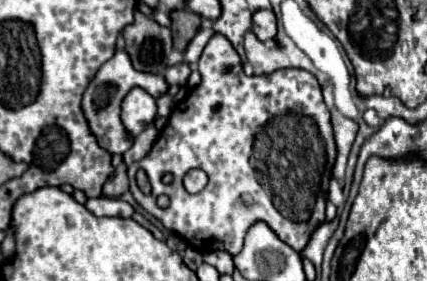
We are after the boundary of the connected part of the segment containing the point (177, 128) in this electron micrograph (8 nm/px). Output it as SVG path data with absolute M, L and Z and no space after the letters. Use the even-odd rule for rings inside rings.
M215 33L209 43L205 45L201 57L199 57L199 73L201 73L201 83L181 101L173 107L171 115L169 115L169 121L167 125L163 127L163 131L159 133L157 141L153 143L151 151L141 159L141 161L135 161L131 167L129 167L129 181L131 181L131 193L135 197L135 201L145 209L149 211L153 217L157 217L169 231L177 233L189 247L197 249L197 251L215 251L215 249L221 249L221 251L227 251L229 255L237 255L243 247L243 241L245 241L245 235L249 231L249 227L253 227L253 223L267 223L273 233L285 241L289 247L293 247L295 251L301 251L307 241L309 241L309 235L317 229L317 225L321 225L325 221L325 201L327 201L327 191L329 191L329 177L331 177L331 169L333 169L333 163L335 163L335 141L333 141L333 131L331 131L331 121L329 121L329 109L323 101L323 95L321 95L321 87L315 79L315 75L311 75L309 71L303 71L303 69L279 69L279 71L273 71L269 75L251 75L247 77L243 73L243 67L241 67L241 59L237 55L237 51L233 49L233 45L219 33ZM137 169L145 169L147 171L147 177L149 177L149 183L151 183L151 193L149 195L143 195L139 191L139 187L135 185L135 171ZM191 169L203 169L209 177L209 183L203 191L199 191L197 195L191 195L185 191L183 187L183 177L187 171ZM163 173L173 173L173 183L171 185L165 185L161 183L161 177ZM159 195L167 195L169 197L169 207L167 209L159 209L157 207L157 197Z

